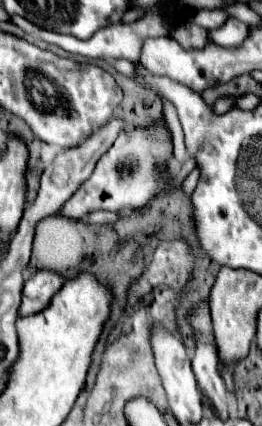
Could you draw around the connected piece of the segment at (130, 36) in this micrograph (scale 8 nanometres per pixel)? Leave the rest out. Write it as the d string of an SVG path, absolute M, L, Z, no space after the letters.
M144 17L138 19L134 23L124 23L124 25L112 25L112 27L104 27L100 31L96 31L90 39L82 41L74 35L62 35L56 31L46 31L40 29L40 37L46 43L54 43L58 47L62 47L64 51L72 53L72 55L84 55L84 57L98 57L98 59L106 59L106 61L114 61L115 59L127 59L132 62L138 62L142 45L150 35L168 35L168 29L162 25L160 19L152 19L152 17Z

